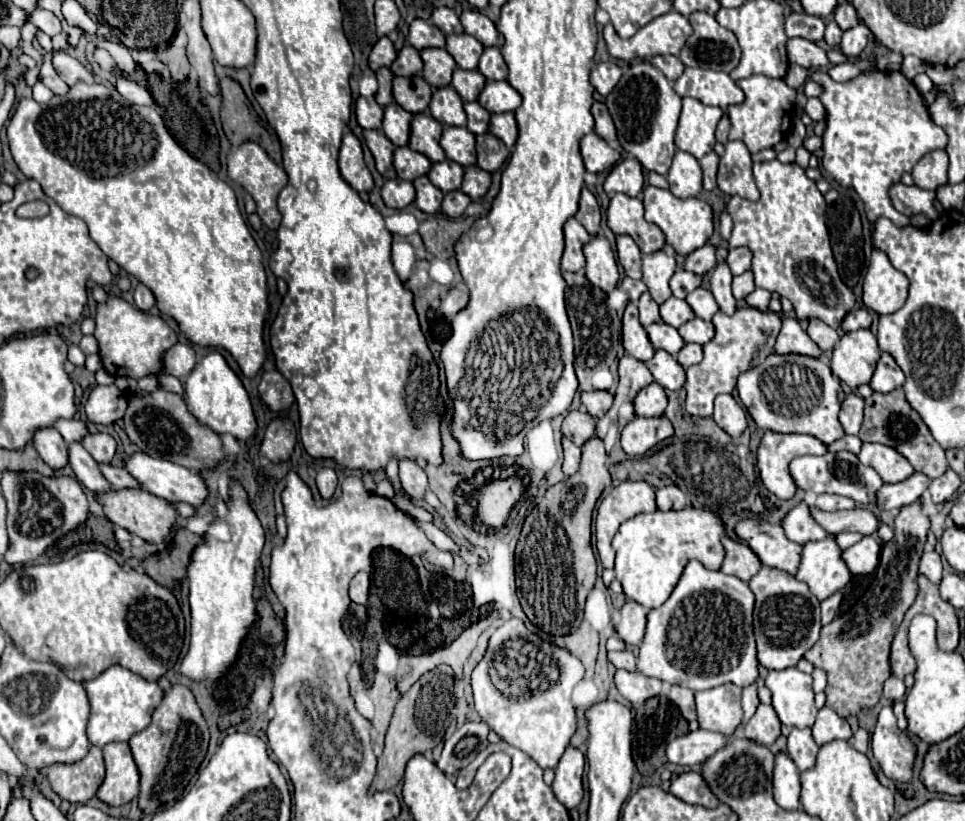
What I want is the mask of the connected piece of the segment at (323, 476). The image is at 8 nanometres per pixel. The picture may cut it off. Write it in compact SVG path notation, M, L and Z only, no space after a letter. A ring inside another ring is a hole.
M324 467L318 477L316 477L316 485L320 489L320 495L324 499L330 499L336 491L336 485L338 485L338 477L336 477L336 471L330 469L330 467Z

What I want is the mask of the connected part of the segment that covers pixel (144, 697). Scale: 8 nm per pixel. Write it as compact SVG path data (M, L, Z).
M112 665L104 669L98 677L84 683L88 701L90 701L90 717L86 735L92 745L104 747L112 741L128 741L136 731L142 731L150 725L150 715L162 701L164 691L156 681L146 681L132 671Z

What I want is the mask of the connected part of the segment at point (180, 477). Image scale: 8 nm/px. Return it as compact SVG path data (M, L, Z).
M132 453L124 459L124 469L142 485L142 489L146 489L148 493L156 495L156 497L162 497L170 503L176 503L176 501L184 501L184 503L190 503L192 507L198 507L204 503L208 491L206 491L206 485L204 481L200 479L198 473L190 471L190 469L184 469L182 465L176 465L172 461L160 461L160 459L154 459L154 457L148 457L146 453Z

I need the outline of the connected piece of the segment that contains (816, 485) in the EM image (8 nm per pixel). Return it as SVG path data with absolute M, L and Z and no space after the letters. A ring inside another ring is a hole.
M838 451L838 453L826 453L822 457L796 457L790 463L790 473L792 479L796 481L796 487L800 487L802 491L814 491L816 495L820 493L836 493L836 495L844 495L854 499L856 503L876 503L876 491L882 487L882 479L880 475L872 469L866 467L858 461L858 457L850 451Z

